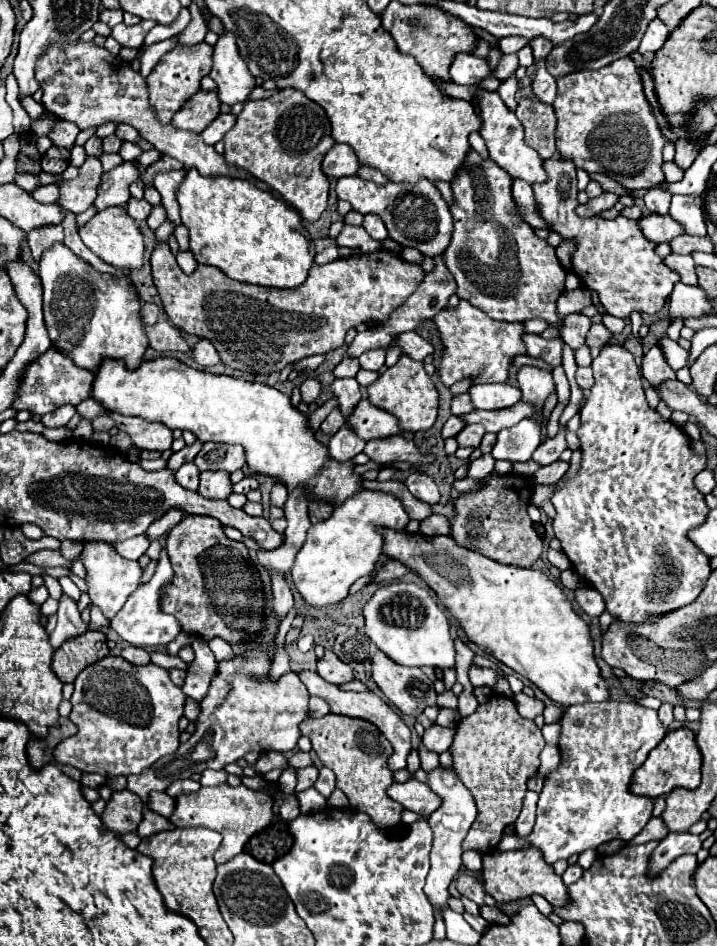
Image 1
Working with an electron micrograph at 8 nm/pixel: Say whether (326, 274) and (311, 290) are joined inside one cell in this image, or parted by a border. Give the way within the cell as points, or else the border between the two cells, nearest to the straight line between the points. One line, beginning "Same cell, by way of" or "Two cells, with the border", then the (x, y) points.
Same cell, by way of (319, 280)

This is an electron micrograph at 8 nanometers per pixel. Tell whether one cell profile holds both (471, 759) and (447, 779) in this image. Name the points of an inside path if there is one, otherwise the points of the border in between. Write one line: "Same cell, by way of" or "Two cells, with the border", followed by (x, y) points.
Two cells, with the border (451, 768), (458, 774), (460, 781), (463, 781), (463, 784), (470, 790), (477, 807), (476, 820), (470, 827), (466, 838), (462, 841), (463, 850)

